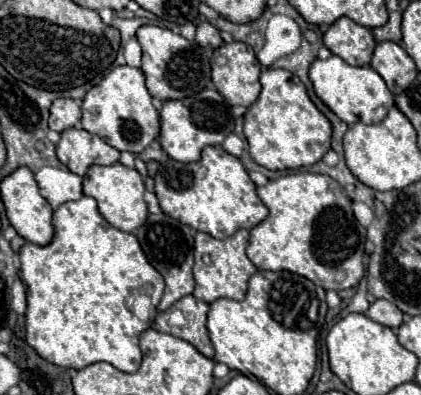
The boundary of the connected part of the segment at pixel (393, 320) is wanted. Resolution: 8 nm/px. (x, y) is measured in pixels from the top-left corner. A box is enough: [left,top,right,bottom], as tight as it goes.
[366,300,402,330]

